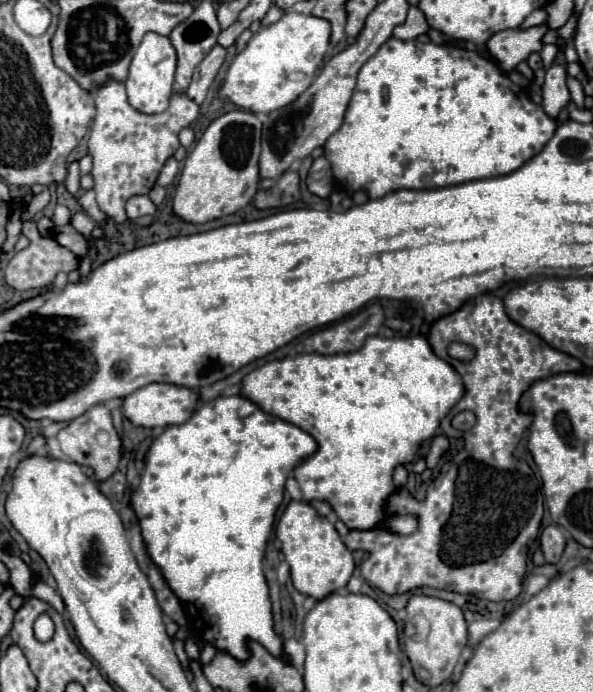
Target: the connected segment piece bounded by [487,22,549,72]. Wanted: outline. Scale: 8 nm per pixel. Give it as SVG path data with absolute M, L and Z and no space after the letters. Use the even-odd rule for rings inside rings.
M547 22L539 26L531 26L527 30L523 28L503 30L491 36L491 40L487 42L487 50L495 58L501 70L513 72L519 62L529 58L529 54L541 52L543 36L547 34L547 30L549 30Z

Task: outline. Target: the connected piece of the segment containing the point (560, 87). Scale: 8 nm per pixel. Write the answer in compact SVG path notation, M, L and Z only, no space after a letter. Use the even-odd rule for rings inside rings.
M563 52L557 54L551 68L545 72L545 84L541 92L543 92L543 108L551 118L555 118L561 112L561 108L569 104L571 96L567 90L567 62Z

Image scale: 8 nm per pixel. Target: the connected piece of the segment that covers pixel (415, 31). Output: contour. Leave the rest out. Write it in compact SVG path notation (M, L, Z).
M411 6L407 12L407 20L393 30L393 36L399 40L413 40L419 34L425 34L427 30L429 30L429 26L427 26L423 12L417 6Z

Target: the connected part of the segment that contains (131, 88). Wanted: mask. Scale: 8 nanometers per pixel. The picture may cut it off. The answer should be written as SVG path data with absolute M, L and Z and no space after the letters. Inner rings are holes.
M147 32L133 56L129 66L129 78L125 82L129 104L145 114L159 114L169 106L169 98L173 94L173 76L175 76L177 56L171 46L169 36L161 36L155 32Z

